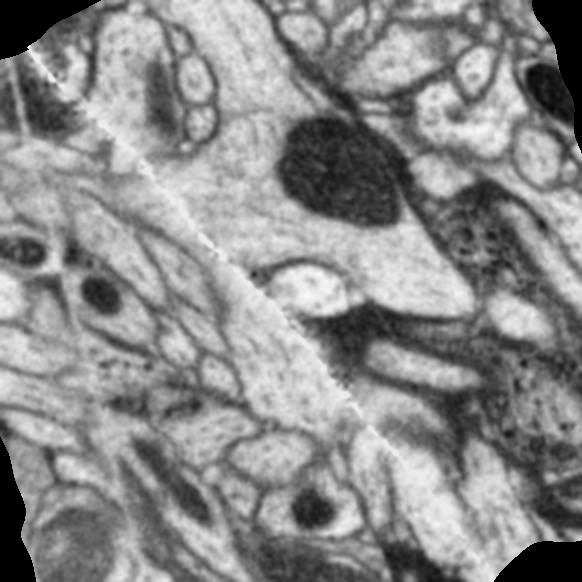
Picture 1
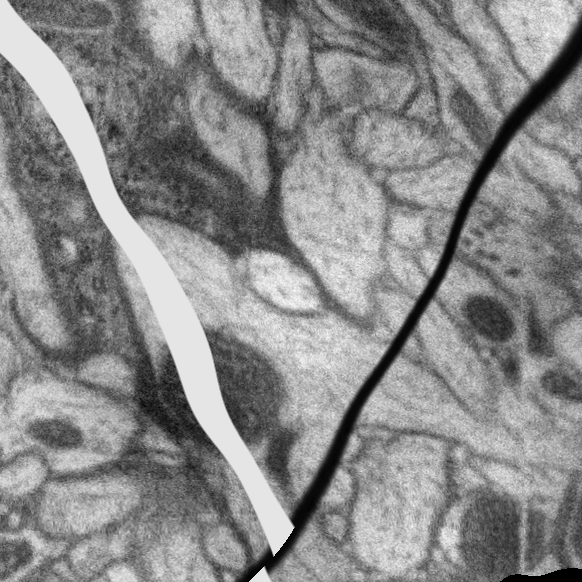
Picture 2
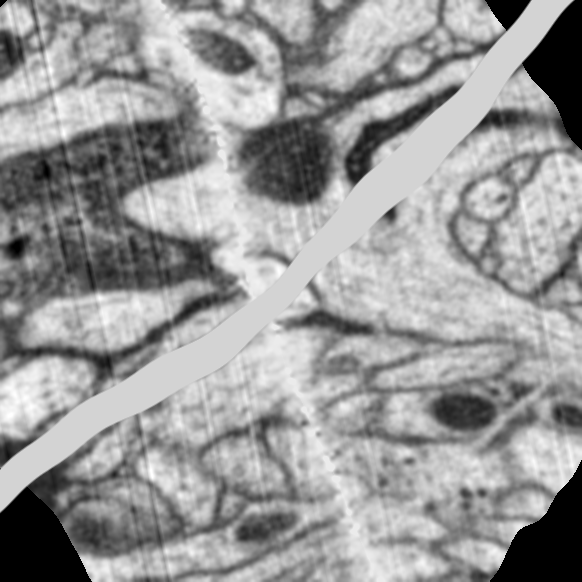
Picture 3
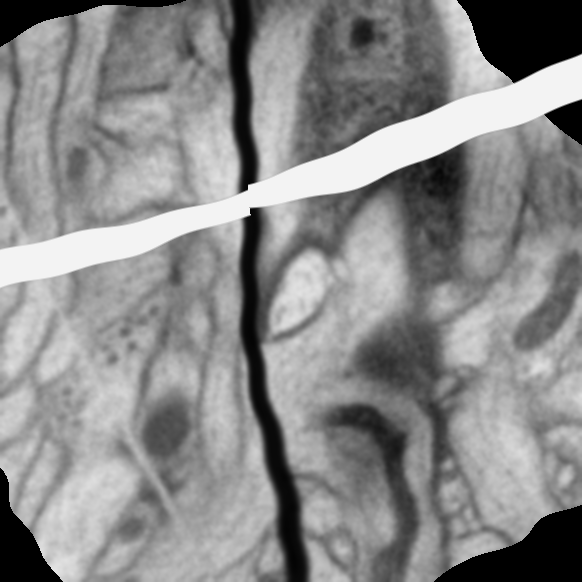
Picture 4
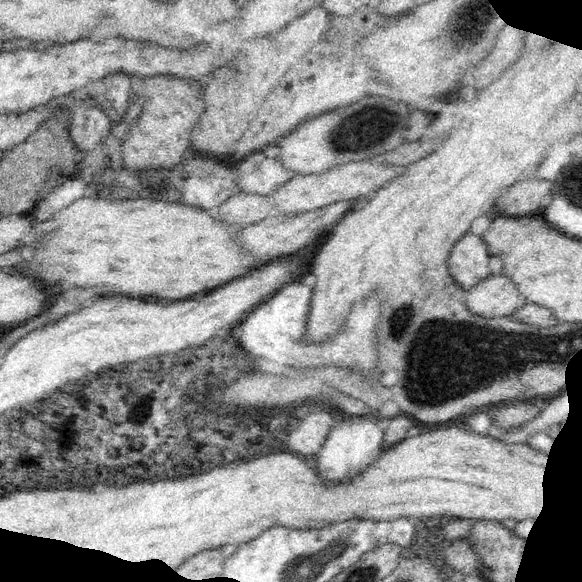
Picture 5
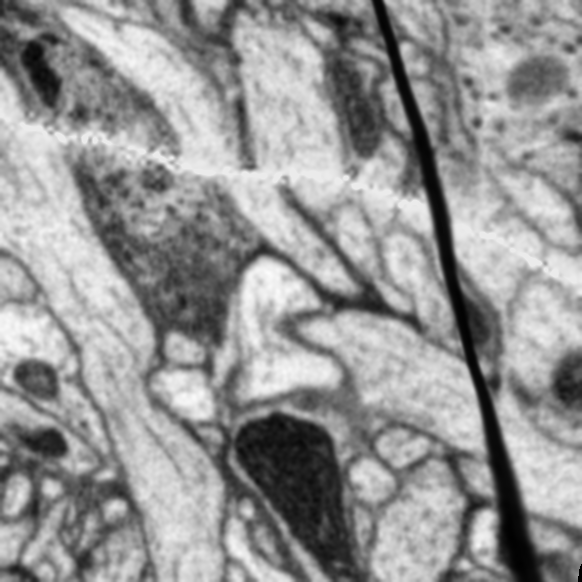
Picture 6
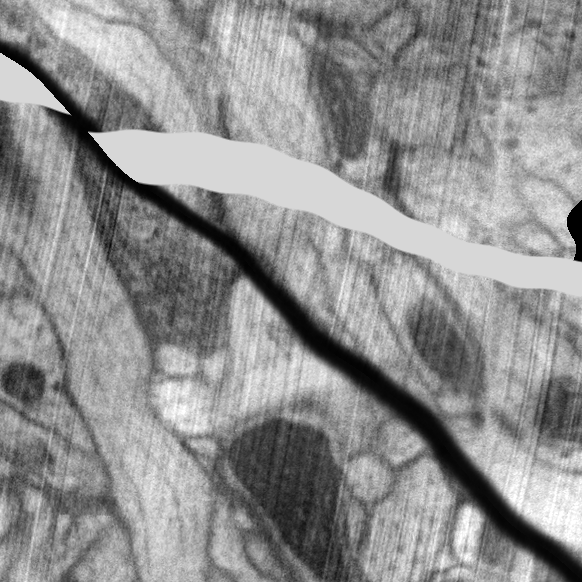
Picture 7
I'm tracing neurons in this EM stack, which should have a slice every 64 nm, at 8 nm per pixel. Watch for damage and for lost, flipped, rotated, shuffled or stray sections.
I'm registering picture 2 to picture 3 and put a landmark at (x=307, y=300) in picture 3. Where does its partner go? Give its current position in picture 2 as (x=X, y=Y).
(x=309, y=303)

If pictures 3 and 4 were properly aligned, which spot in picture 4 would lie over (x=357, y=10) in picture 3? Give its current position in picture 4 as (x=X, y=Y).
(x=530, y=457)

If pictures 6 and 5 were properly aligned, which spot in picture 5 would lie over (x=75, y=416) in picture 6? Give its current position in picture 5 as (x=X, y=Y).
(x=343, y=548)

